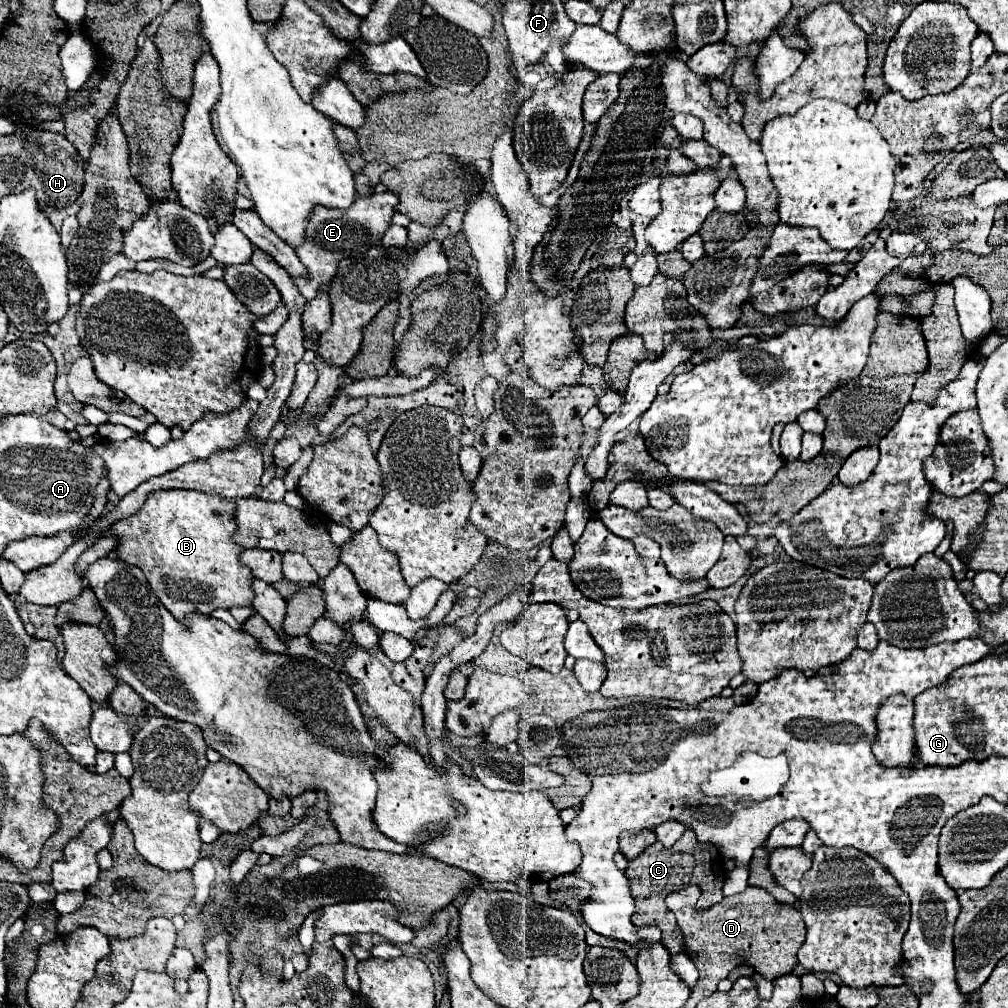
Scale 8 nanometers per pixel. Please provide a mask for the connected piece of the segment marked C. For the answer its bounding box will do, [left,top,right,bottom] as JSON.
[626,829,726,953]

